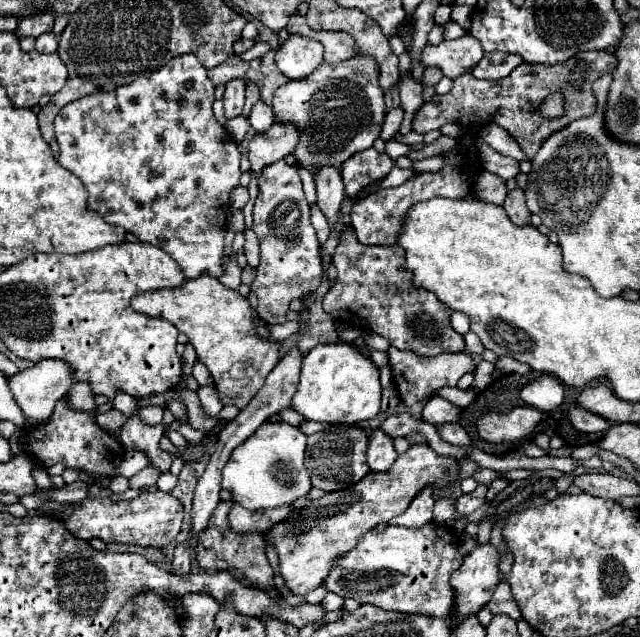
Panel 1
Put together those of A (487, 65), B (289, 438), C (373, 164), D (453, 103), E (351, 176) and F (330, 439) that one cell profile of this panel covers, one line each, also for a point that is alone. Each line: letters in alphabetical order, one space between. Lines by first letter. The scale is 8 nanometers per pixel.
A
B
C E
D
F

